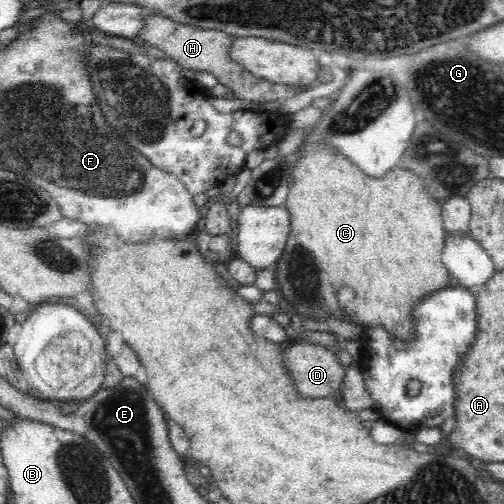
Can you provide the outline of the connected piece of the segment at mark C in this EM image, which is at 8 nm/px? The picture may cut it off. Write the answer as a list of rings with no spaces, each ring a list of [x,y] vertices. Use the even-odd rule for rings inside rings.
[[[314,141],[308,143],[303,148],[303,153],[298,157],[298,160],[294,163],[292,169],[292,176],[290,176],[289,193],[285,200],[284,206],[290,215],[291,229],[289,232],[288,240],[285,244],[284,252],[280,254],[280,258],[276,260],[276,264],[273,268],[276,288],[279,290],[279,294],[282,297],[282,305],[285,310],[291,315],[296,314],[301,318],[316,318],[317,320],[328,320],[328,318],[341,318],[348,322],[352,322],[366,330],[372,325],[382,325],[386,328],[386,331],[390,333],[390,338],[396,337],[402,341],[411,339],[413,335],[414,325],[412,324],[412,309],[416,304],[416,301],[423,299],[435,290],[448,286],[448,276],[450,275],[447,268],[442,262],[442,250],[444,250],[444,234],[446,232],[443,220],[442,220],[442,206],[430,193],[425,189],[424,182],[416,176],[416,174],[408,169],[403,169],[399,165],[390,169],[390,172],[382,178],[373,178],[367,176],[363,170],[356,167],[348,157],[344,157],[342,153],[334,151],[330,145],[322,143],[322,141]],[[340,285],[346,285],[350,289],[354,290],[354,300],[352,300],[351,306],[344,307],[339,305],[338,297],[336,296],[337,288]],[[352,308],[355,312],[356,318],[348,319],[340,311],[342,309]]]

